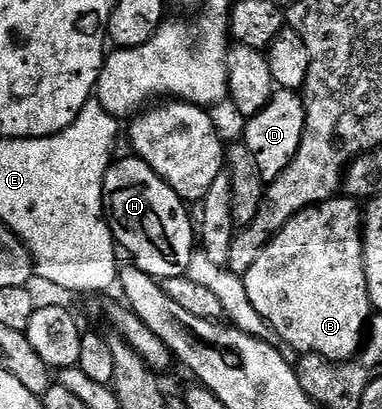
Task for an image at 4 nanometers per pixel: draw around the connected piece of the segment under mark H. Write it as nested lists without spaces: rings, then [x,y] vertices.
[[[135,157],[117,158],[104,178],[104,209],[113,239],[132,254],[131,262],[135,266],[161,281],[186,275],[194,252],[194,219],[188,216],[189,208],[184,200],[174,193],[174,189],[170,189],[170,185],[166,185],[166,181],[162,181],[162,177],[158,177],[158,173],[154,173],[154,169],[150,169],[150,165]]]

